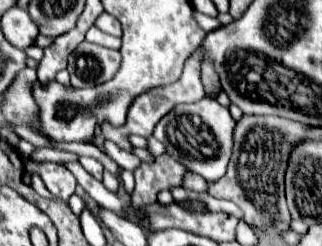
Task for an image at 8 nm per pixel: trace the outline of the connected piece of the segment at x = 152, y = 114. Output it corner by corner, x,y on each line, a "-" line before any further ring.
193,55
191,61
187,61
187,65
185,65
183,75
181,75
179,81
175,81
175,83
171,83
171,85
167,85
167,87
153,87
153,89
149,89
149,91
137,95
137,97
133,99
133,103
129,105
127,119
125,119
125,123
123,123
121,127
115,127
115,125
111,125
111,123
103,123
103,127
101,127
103,137
105,137
105,139
111,139
113,143
117,143
117,145
119,145
121,149
125,149
125,151
133,151
133,145
131,145
131,141
129,141
129,135
141,135
141,137
147,139
147,137
153,135
153,129
155,129
155,125
159,123
159,119
161,119
165,113
169,113
175,105
199,101
199,99
205,95
205,89
203,89
203,83
201,83
201,63
199,63
199,59
195,59
195,57
197,57
197,55

